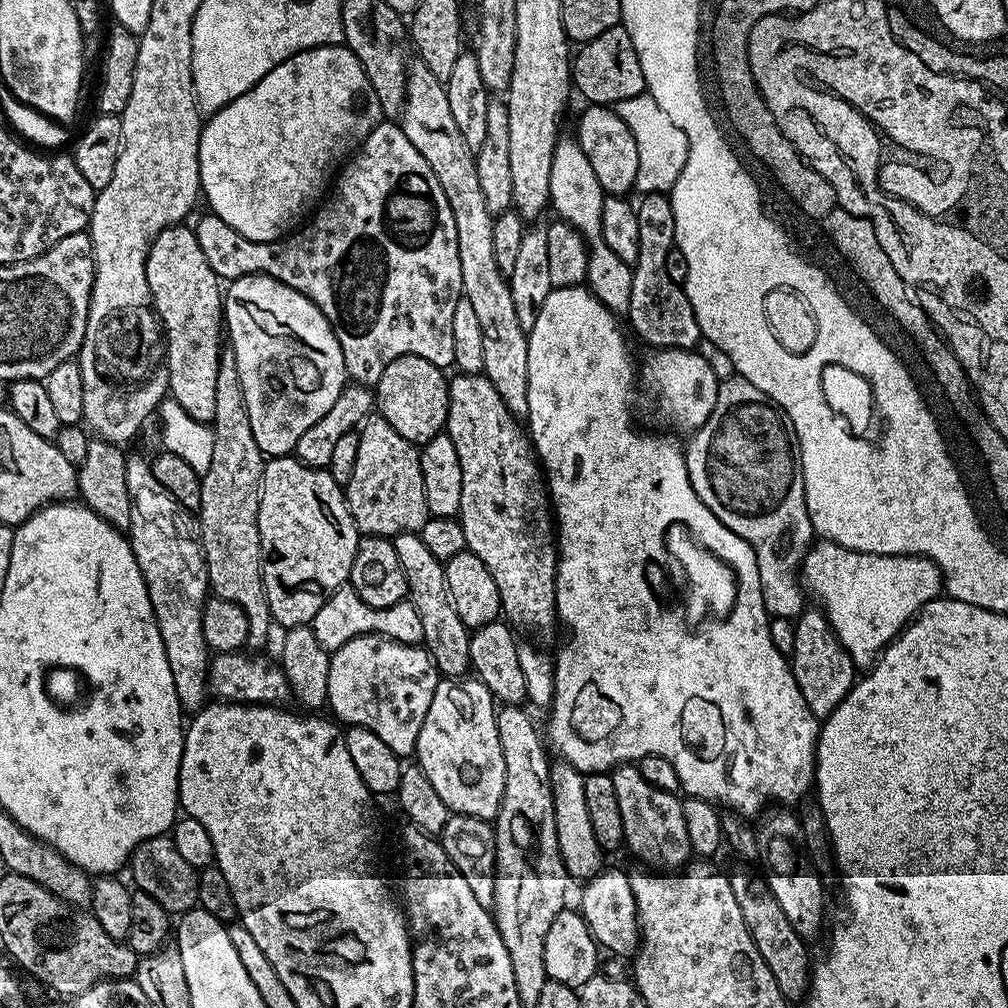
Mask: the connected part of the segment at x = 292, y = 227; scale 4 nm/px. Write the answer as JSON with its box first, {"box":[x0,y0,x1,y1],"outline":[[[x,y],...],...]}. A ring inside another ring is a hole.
{"box":[198,44,382,242],"outline":[[[327,44],[321,48],[311,48],[305,52],[294,54],[286,58],[270,74],[266,74],[246,94],[234,98],[226,106],[222,106],[216,112],[211,113],[203,121],[200,130],[200,145],[198,146],[198,170],[200,171],[200,191],[203,199],[208,199],[211,215],[222,218],[226,226],[234,226],[242,238],[250,238],[254,242],[270,242],[282,240],[285,236],[296,231],[311,217],[314,209],[325,199],[334,177],[339,173],[342,165],[348,157],[359,148],[360,143],[382,122],[382,113],[378,94],[374,86],[370,86],[370,78],[366,78],[366,70],[362,70],[362,62],[347,46]]]}

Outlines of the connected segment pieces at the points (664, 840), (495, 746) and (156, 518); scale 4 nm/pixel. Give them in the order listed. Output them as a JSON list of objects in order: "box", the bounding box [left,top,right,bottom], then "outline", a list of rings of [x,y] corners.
[{"box":[611,766,693,870],"outline":[[[621,766],[611,773],[614,790],[618,790],[618,810],[622,810],[624,844],[636,856],[645,860],[645,865],[656,870],[680,870],[689,863],[693,855],[687,822],[683,818],[681,797],[674,792],[658,790],[646,778],[642,778],[639,767]]]},{"box":[414,678,506,822],"outline":[[[441,678],[438,682],[430,710],[426,710],[426,722],[422,722],[422,730],[418,730],[414,760],[445,802],[449,813],[477,816],[492,822],[502,806],[502,790],[506,786],[506,758],[502,754],[502,742],[498,742],[498,704],[481,680],[468,679],[461,682],[456,678]]]},{"box":[125,455,210,714],"outline":[[[146,455],[125,459],[126,490],[132,495],[130,526],[126,529],[127,539],[132,546],[132,558],[138,562],[140,579],[150,594],[150,606],[162,634],[162,646],[166,650],[166,662],[170,662],[170,674],[174,674],[174,690],[178,690],[178,702],[185,713],[195,714],[204,707],[208,686],[210,650],[206,638],[202,638],[202,610],[210,595],[208,567],[204,561],[204,546],[200,543],[200,525],[197,517],[182,502],[178,502],[158,478],[154,478],[152,461]]]}]

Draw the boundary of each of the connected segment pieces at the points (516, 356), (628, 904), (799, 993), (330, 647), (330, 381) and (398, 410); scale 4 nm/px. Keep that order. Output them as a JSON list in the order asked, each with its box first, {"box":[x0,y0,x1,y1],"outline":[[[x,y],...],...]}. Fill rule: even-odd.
[{"box":[398,58,528,418],"outline":[[[418,58],[408,65],[406,78],[406,98],[404,110],[398,123],[403,128],[406,138],[422,158],[434,170],[434,178],[438,178],[442,190],[446,194],[446,202],[450,202],[450,214],[454,214],[454,230],[458,230],[458,262],[462,262],[462,296],[470,302],[478,322],[482,325],[482,358],[484,359],[483,375],[498,390],[498,398],[506,402],[506,406],[517,418],[528,415],[528,337],[518,323],[518,313],[514,310],[514,298],[510,295],[508,277],[498,270],[498,261],[494,258],[494,230],[492,229],[493,216],[486,210],[486,198],[482,198],[482,185],[478,182],[476,157],[468,149],[462,138],[462,130],[454,123],[450,111],[450,101],[446,98],[445,81],[434,78],[434,74],[426,67],[426,62]]]},{"box":[578,867,640,957],"outline":[[[605,867],[583,886],[578,911],[588,924],[597,945],[616,956],[635,957],[640,947],[640,923],[634,890],[630,890],[630,875],[616,868]]]},{"box":[729,872,810,1002],"outline":[[[744,872],[731,873],[729,884],[734,898],[738,898],[738,906],[742,906],[742,918],[754,938],[754,946],[758,946],[758,954],[762,954],[766,966],[770,966],[770,974],[774,974],[774,982],[778,982],[778,990],[789,1002],[803,1001],[810,983],[809,945],[790,926],[786,914],[782,914],[782,906],[778,906],[778,898],[767,887],[756,888]]]},{"box":[310,586,423,653],"outline":[[[345,586],[328,599],[314,614],[310,627],[314,630],[314,636],[318,642],[322,642],[328,653],[338,651],[346,642],[350,642],[359,636],[389,636],[391,640],[397,640],[403,644],[420,644],[423,641],[422,618],[418,610],[414,610],[412,601],[405,598],[389,608],[371,608],[358,598],[358,594],[351,586]]]},{"box":[222,276,346,457],"outline":[[[243,276],[240,280],[231,281],[222,296],[222,320],[226,325],[227,339],[228,336],[232,339],[229,340],[230,346],[234,350],[234,358],[238,362],[238,374],[242,378],[242,394],[246,398],[246,410],[250,414],[250,430],[254,430],[254,442],[258,442],[260,451],[264,453],[265,457],[289,455],[295,449],[298,438],[302,438],[302,434],[306,434],[306,430],[310,430],[310,426],[314,426],[314,422],[318,422],[318,418],[322,418],[322,414],[326,414],[326,410],[330,410],[330,406],[334,406],[334,402],[338,402],[338,398],[344,393],[346,373],[342,346],[338,342],[330,322],[322,314],[322,310],[318,310],[318,306],[314,306],[314,302],[310,302],[310,298],[306,298],[306,294],[298,294],[298,290],[269,276]]]},{"box":[374,356,449,446],"outline":[[[403,356],[394,358],[386,370],[382,370],[382,378],[374,386],[374,408],[402,438],[411,444],[423,446],[430,438],[441,435],[448,423],[448,382],[449,377],[426,358]]]}]

